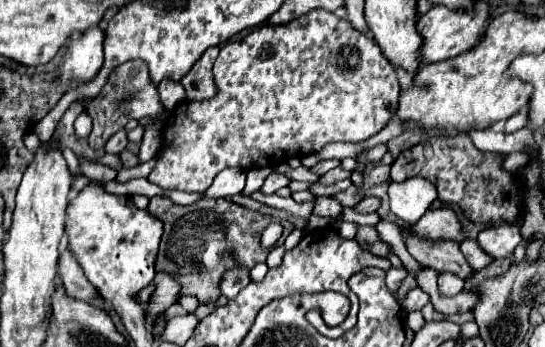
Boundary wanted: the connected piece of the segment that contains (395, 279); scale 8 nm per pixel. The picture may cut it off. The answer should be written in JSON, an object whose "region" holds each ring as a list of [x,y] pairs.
{"region":[[[392,267],[388,273],[386,273],[386,285],[388,285],[388,289],[392,291],[392,293],[397,293],[402,280],[408,275],[405,267],[395,268]]]}

